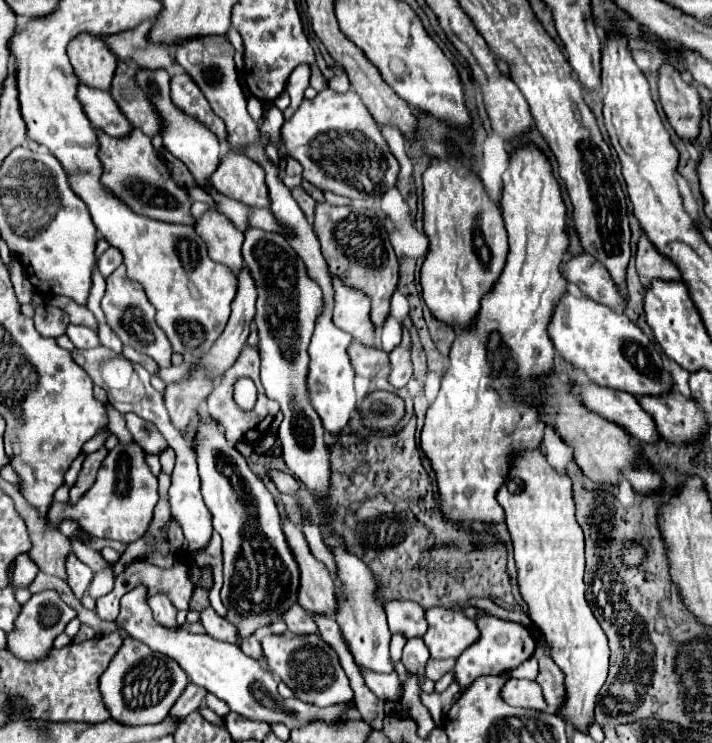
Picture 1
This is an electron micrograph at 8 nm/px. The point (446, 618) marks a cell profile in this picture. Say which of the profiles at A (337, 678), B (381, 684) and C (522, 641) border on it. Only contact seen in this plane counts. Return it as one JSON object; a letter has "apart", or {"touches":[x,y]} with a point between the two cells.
{"A":"apart","B":"apart","C":{"touches":[474,642]}}

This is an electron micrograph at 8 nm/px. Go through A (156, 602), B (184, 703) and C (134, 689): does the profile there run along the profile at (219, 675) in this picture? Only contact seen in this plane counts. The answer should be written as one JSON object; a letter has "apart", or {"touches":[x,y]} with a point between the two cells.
{"A":{"touches":[157,621]},"B":{"touches":[200,685]},"C":{"touches":[163,654]}}

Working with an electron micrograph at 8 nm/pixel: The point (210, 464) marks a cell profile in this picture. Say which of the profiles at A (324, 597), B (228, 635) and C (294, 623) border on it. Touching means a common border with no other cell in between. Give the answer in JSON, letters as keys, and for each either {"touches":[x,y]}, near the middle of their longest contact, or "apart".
{"A":{"touches":[295,558]},"B":{"touches":[234,627]},"C":{"touches":[288,609]}}

